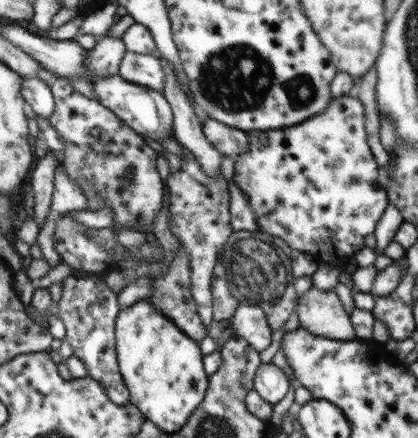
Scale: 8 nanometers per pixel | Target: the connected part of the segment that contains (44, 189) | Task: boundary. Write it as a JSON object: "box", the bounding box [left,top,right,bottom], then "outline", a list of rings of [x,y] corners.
{"box":[31,149,59,229],"outline":[[[49,149],[46,155],[40,158],[33,172],[31,185],[34,193],[33,220],[39,229],[43,227],[43,223],[46,223],[50,214],[50,201],[52,191],[54,191],[54,171],[59,163],[56,152]]]}

